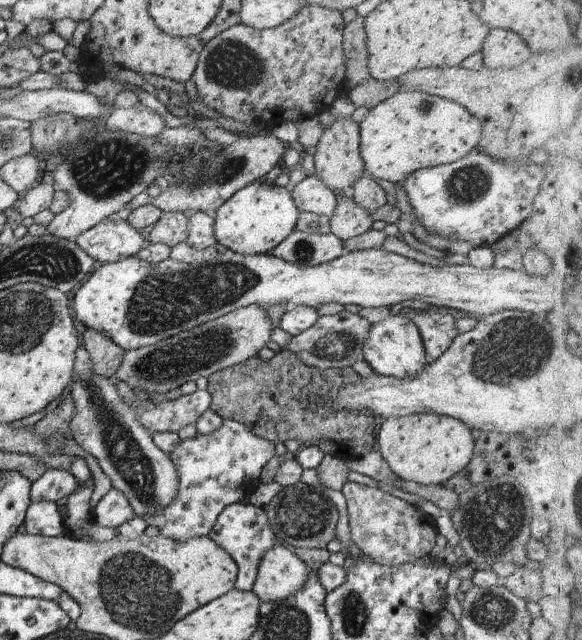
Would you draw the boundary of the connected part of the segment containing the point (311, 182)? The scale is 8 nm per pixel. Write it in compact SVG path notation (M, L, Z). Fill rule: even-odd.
M316 175L307 176L290 190L296 207L308 213L332 217L338 205L338 193L328 189Z

